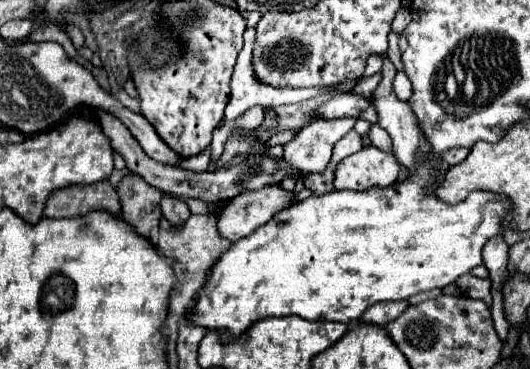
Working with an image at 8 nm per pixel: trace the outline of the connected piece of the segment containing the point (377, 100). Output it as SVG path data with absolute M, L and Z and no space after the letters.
M384 58L384 68L382 68L382 82L380 86L374 90L374 108L378 112L378 124L390 134L392 138L392 146L394 146L394 154L396 154L396 160L400 164L404 164L408 170L412 170L416 166L416 152L418 150L428 150L428 144L424 142L424 136L416 124L416 116L414 112L410 110L410 106L406 102L400 102L396 98L396 94L392 92L392 78L396 74L396 68L392 64L390 58Z

